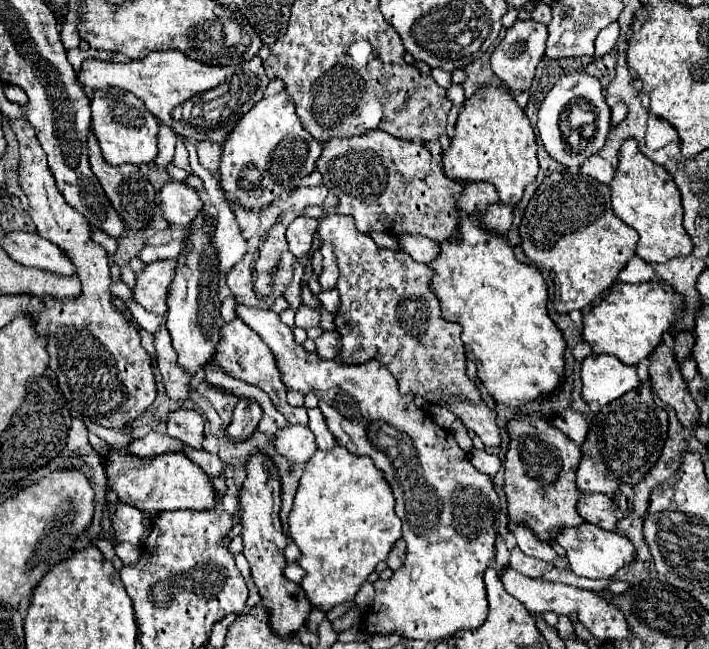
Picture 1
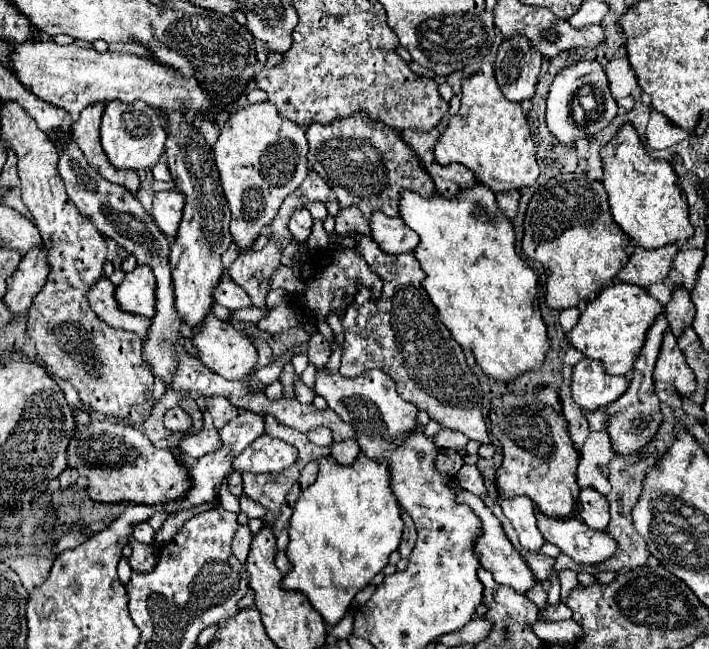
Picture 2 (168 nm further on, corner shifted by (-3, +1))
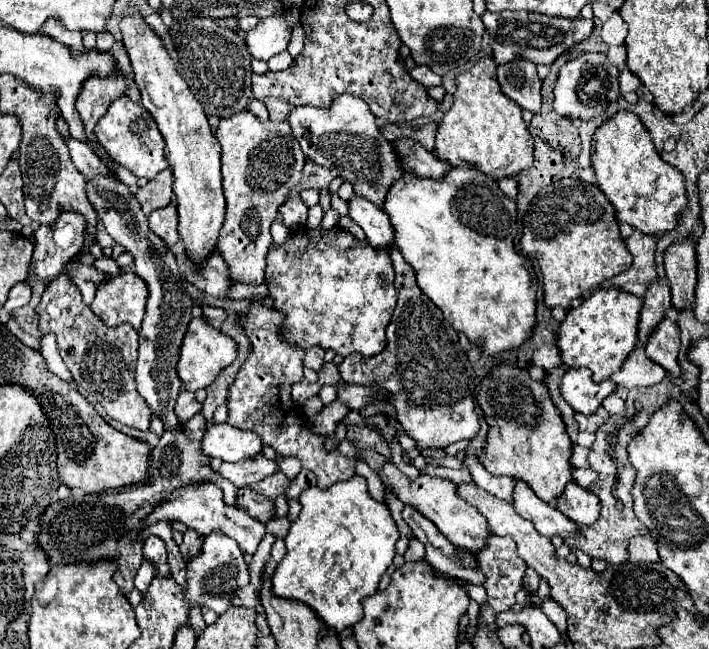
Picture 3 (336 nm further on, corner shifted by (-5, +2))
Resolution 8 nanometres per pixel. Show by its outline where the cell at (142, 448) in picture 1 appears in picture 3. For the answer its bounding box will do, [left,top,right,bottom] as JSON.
[205,424,261,462]

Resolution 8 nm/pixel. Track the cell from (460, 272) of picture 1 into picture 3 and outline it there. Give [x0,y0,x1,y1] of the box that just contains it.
[385,168,537,356]

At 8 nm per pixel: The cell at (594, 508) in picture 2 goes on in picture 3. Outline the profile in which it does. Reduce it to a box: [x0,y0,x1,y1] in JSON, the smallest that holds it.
[557,482,601,526]

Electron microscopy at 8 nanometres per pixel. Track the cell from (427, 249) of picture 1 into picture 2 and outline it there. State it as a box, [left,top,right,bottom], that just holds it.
[369,211,419,255]

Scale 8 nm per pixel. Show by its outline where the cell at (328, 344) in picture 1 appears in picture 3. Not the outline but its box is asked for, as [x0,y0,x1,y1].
[303,346,323,372]

